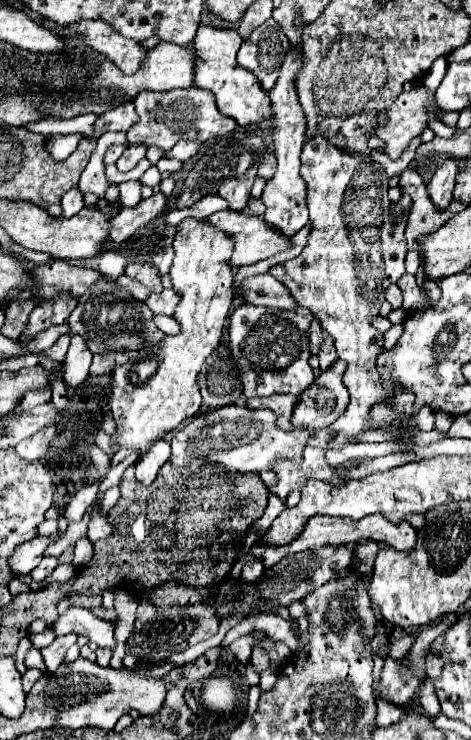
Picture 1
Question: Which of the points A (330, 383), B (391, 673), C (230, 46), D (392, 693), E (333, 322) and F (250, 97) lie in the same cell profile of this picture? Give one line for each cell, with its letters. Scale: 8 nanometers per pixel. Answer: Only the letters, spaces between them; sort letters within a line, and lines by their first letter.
A
B D
C F
E

